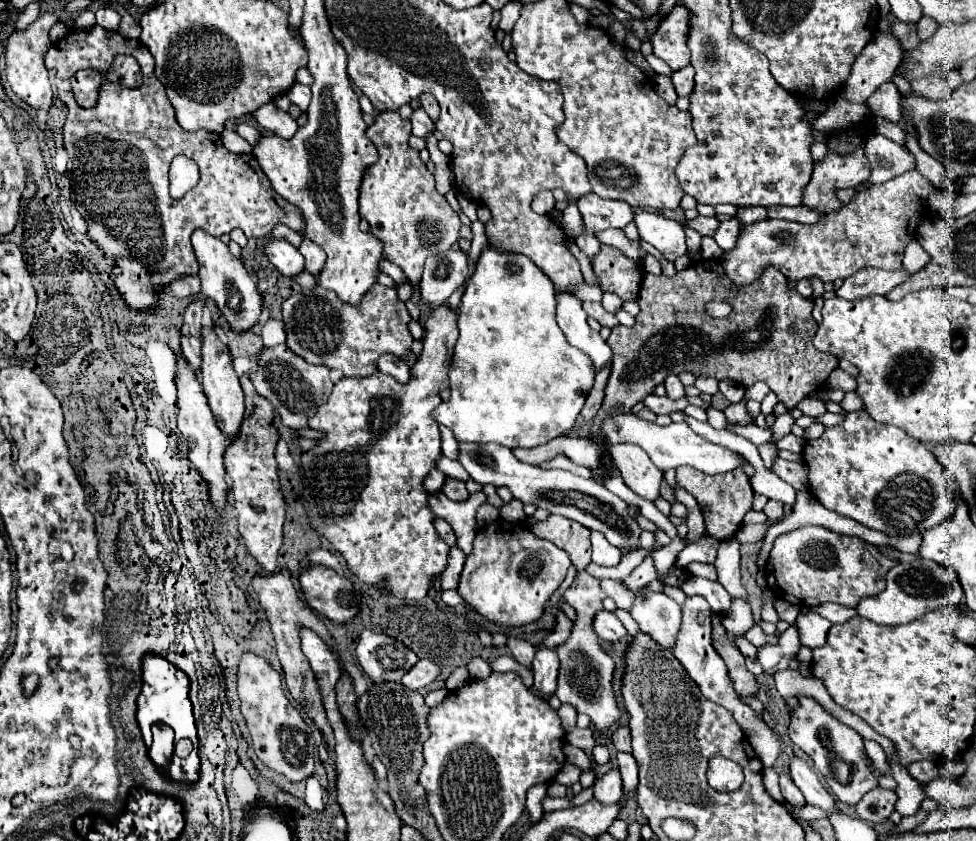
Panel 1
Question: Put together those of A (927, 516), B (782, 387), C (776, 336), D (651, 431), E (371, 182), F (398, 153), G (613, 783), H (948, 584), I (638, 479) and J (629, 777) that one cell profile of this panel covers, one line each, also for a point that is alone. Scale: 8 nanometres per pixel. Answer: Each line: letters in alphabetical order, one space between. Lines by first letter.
A
B C
D
E F
G
H
I
J

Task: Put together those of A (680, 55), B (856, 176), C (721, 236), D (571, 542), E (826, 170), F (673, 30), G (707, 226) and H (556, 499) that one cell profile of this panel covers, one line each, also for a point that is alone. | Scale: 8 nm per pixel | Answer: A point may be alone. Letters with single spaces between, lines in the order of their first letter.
A F
B E
C
D
G
H

